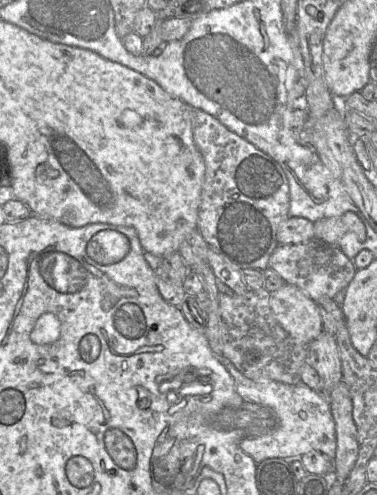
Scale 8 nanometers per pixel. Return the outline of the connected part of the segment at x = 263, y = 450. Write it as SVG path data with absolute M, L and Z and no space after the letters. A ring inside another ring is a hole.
M223 355L217 356L235 381L237 393L244 401L254 402L270 409L276 425L267 434L244 439L240 442L241 450L253 458L258 465L267 459L303 456L316 450L334 460L336 454L335 422L331 414L328 397L320 391L314 391L305 384L289 385L277 381L254 381L245 377Z

